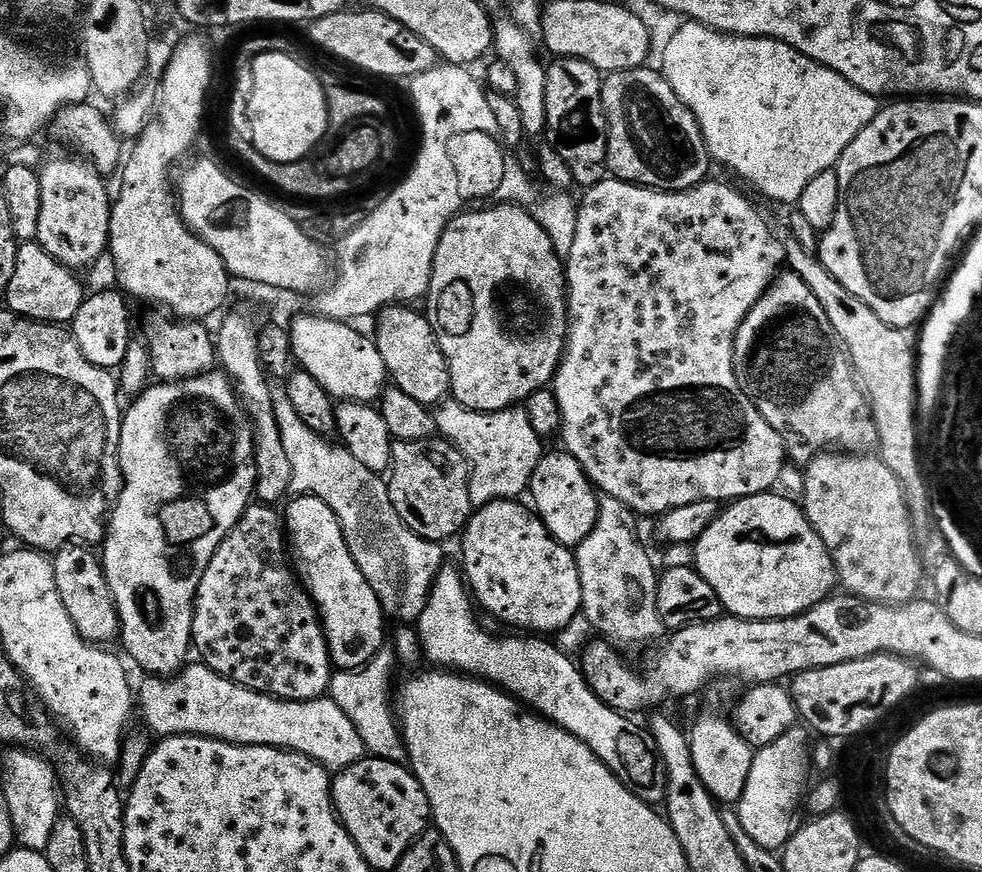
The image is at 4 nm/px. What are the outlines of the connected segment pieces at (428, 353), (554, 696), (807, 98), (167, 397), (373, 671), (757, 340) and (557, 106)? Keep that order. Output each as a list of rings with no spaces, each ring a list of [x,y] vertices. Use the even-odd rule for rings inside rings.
[[[389,306],[380,309],[375,320],[378,354],[382,354],[382,362],[386,362],[388,378],[394,387],[429,406],[449,399],[452,391],[450,370],[427,315],[423,311],[415,312],[412,306]]]
[[[444,566],[434,578],[432,589],[429,592],[425,609],[414,623],[417,634],[420,636],[423,659],[429,665],[440,670],[455,670],[461,674],[475,676],[487,680],[490,684],[504,689],[508,695],[519,700],[525,708],[535,710],[544,719],[552,724],[557,724],[562,730],[574,734],[591,752],[595,754],[604,765],[623,782],[637,798],[646,804],[660,806],[664,803],[666,794],[666,766],[660,757],[651,731],[639,724],[639,719],[611,708],[586,682],[580,665],[559,643],[541,638],[536,634],[508,634],[512,636],[487,636],[476,625],[476,616],[472,613],[473,601],[470,599],[469,589],[466,587],[465,577],[459,567],[449,568]]]
[[[695,22],[681,24],[684,25],[669,38],[668,45],[664,48],[662,75],[666,78],[666,82],[670,82],[674,94],[678,94],[680,101],[694,114],[704,135],[709,157],[715,163],[717,160],[722,167],[729,168],[734,175],[741,176],[746,183],[753,184],[768,200],[777,200],[780,204],[795,205],[802,198],[802,190],[806,190],[809,182],[818,174],[833,171],[837,162],[840,161],[840,155],[846,150],[846,146],[850,146],[850,142],[854,142],[854,138],[858,138],[858,134],[866,126],[870,126],[870,122],[874,122],[874,118],[880,113],[882,104],[877,97],[858,90],[858,86],[854,86],[846,78],[842,78],[842,74],[806,58],[806,54],[786,46],[786,42],[771,40],[765,36],[732,36],[729,32],[716,32],[704,24]]]
[[[204,370],[183,380],[153,383],[145,387],[133,400],[136,401],[129,408],[127,405],[120,421],[120,469],[124,475],[124,489],[120,491],[106,524],[106,535],[102,541],[102,563],[120,619],[119,643],[124,643],[124,648],[132,655],[133,662],[138,667],[145,668],[145,673],[171,677],[184,668],[189,659],[188,648],[190,652],[193,647],[192,605],[202,582],[202,574],[206,574],[206,566],[210,558],[214,558],[220,543],[228,537],[230,530],[234,530],[244,511],[253,503],[256,486],[256,437],[252,431],[251,419],[240,397],[236,395],[232,381],[220,370]]]
[[[382,647],[366,666],[350,672],[335,671],[329,684],[328,696],[349,715],[350,720],[358,729],[358,734],[362,737],[365,751],[373,759],[390,761],[395,764],[399,760],[403,760],[404,763],[408,764],[408,750],[404,745],[403,733],[396,721],[392,703],[394,694],[392,678],[394,668],[397,669],[397,666],[396,653],[394,653],[393,647]]]
[[[791,270],[781,271],[773,279],[768,289],[764,291],[764,295],[758,298],[756,305],[746,314],[742,326],[738,326],[734,338],[734,370],[738,378],[738,386],[744,391],[746,398],[750,398],[750,402],[760,411],[762,418],[766,418],[766,422],[770,422],[770,426],[774,426],[774,430],[778,430],[778,434],[784,439],[784,451],[791,463],[793,460],[794,463],[800,464],[799,466],[806,466],[815,456],[829,450],[845,450],[850,454],[860,454],[868,450],[864,448],[875,449],[877,447],[876,420],[872,417],[872,405],[868,402],[868,393],[864,391],[860,377],[856,375],[856,367],[848,357],[848,349],[832,331],[830,318],[826,318],[826,310],[822,310],[810,286],[806,286],[806,282],[802,282],[802,278],[798,278],[798,274],[794,274]]]
[[[569,56],[547,65],[546,133],[547,143],[570,166],[581,189],[593,188],[608,172],[608,123],[602,102],[602,73],[590,62]]]

